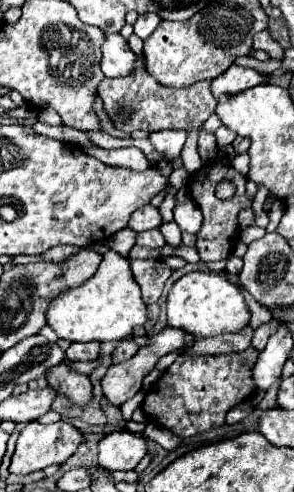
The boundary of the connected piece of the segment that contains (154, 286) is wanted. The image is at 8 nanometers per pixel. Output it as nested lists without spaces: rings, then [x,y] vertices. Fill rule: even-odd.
[[[132,260],[130,268],[134,274],[134,280],[142,288],[142,300],[146,304],[156,302],[162,294],[164,282],[172,274],[172,270],[160,260]]]

